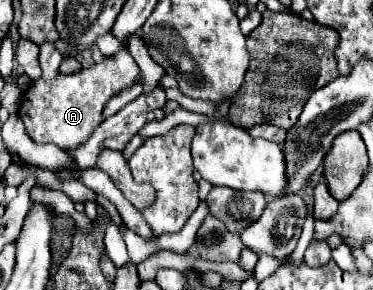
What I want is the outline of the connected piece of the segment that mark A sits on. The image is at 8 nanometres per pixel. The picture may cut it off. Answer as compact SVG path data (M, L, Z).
M43 44L39 52L39 62L43 74L41 78L31 82L27 92L23 92L19 116L23 118L27 132L35 142L53 142L65 150L79 148L79 144L83 144L83 140L87 140L87 136L91 136L91 132L95 132L95 128L103 124L105 104L123 88L139 82L139 66L127 50L77 74L61 74L59 50L53 44Z

